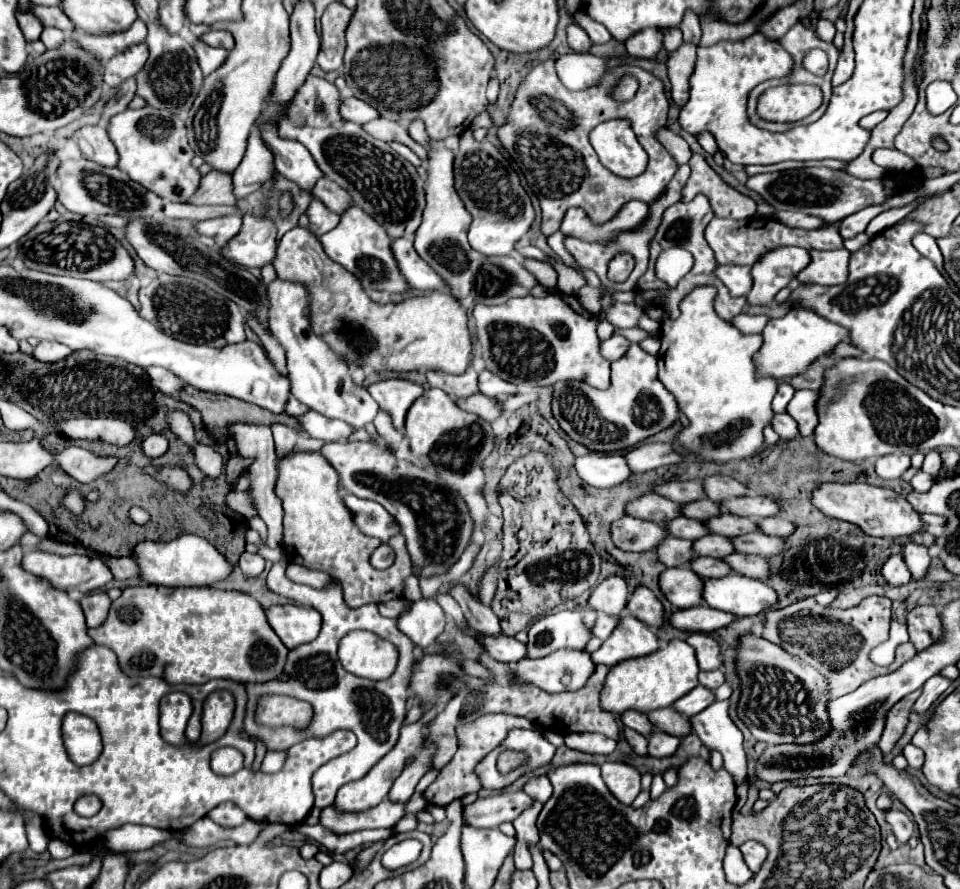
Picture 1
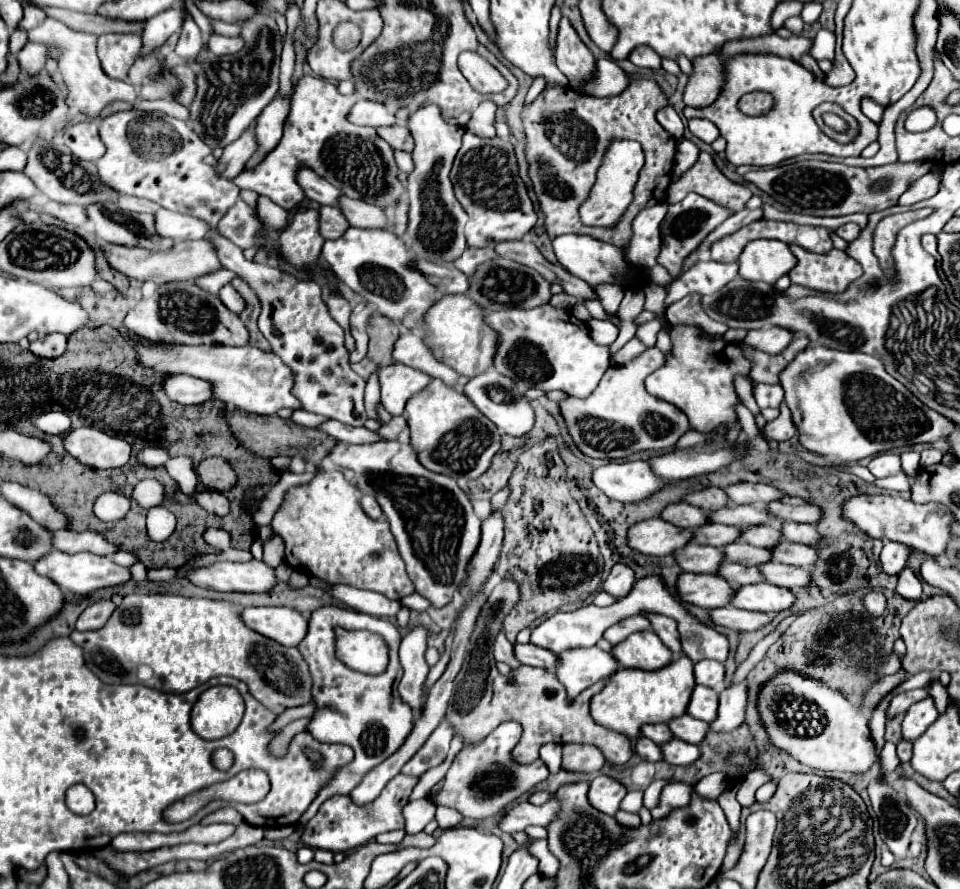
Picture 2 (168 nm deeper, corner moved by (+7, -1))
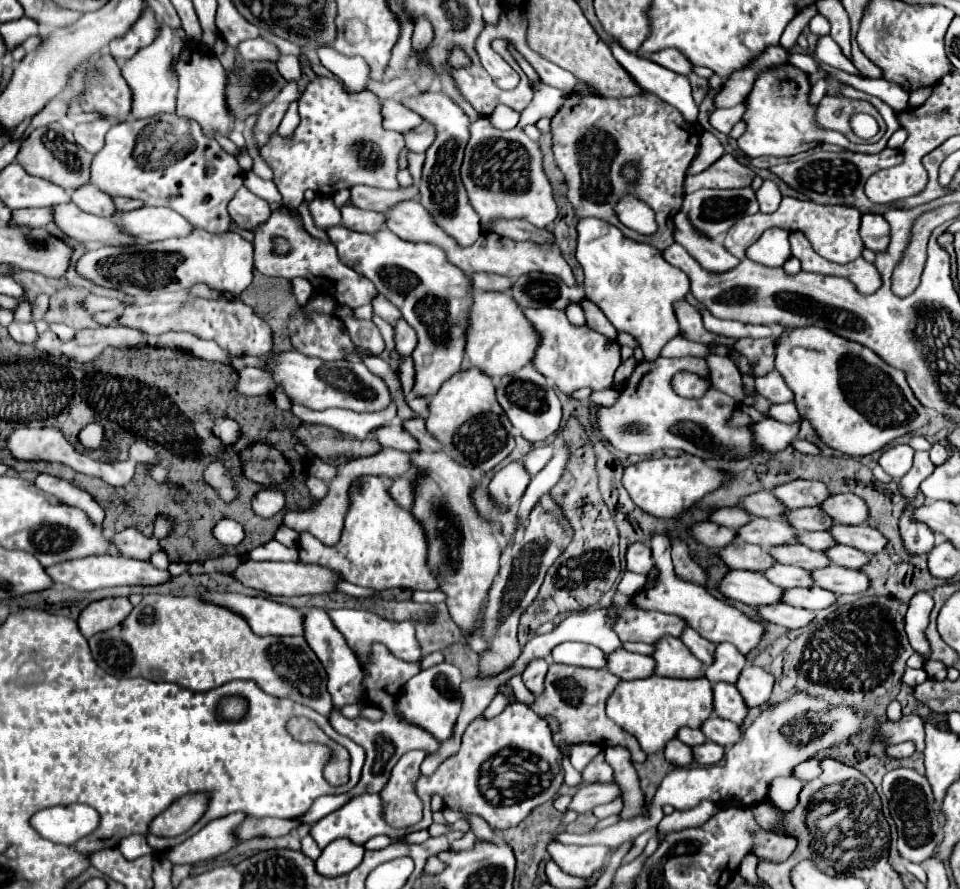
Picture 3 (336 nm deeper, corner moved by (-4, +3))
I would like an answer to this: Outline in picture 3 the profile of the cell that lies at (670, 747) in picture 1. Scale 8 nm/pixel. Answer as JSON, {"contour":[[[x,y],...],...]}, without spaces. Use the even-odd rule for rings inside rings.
{"contour":[[[712,741],[698,745],[698,747],[692,747],[692,751],[694,751],[696,763],[700,763],[700,765],[714,765],[714,763],[720,763],[724,757],[724,747],[716,745]]]}

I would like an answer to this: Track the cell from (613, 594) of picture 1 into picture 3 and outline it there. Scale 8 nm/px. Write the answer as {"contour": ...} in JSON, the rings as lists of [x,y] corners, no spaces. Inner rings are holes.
{"contour":[[[632,543],[626,553],[626,567],[634,573],[648,575],[652,569],[652,553],[646,543]]]}

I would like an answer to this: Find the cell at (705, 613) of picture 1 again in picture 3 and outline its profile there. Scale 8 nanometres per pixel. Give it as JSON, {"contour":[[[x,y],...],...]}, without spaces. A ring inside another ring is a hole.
{"contour":[[[778,603],[778,605],[760,607],[760,617],[764,621],[772,621],[772,623],[784,625],[788,629],[798,629],[798,627],[808,625],[816,617],[816,613],[812,613],[808,609],[802,609],[802,607],[792,607],[792,605],[786,605],[786,603]]]}

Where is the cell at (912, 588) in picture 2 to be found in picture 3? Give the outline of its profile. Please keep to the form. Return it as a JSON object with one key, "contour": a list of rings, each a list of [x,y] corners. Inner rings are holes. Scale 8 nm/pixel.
{"contour":[[[916,593],[912,597],[908,613],[906,613],[906,635],[908,635],[908,641],[910,641],[912,649],[916,653],[920,653],[922,657],[928,657],[928,653],[930,653],[930,645],[928,645],[924,629],[928,627],[932,605],[934,605],[934,601],[932,601],[930,593]]]}

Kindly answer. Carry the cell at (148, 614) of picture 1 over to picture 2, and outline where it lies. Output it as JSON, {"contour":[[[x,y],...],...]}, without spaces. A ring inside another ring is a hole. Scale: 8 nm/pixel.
{"contour":[[[131,593],[113,611],[105,627],[97,631],[73,631],[71,639],[85,649],[85,661],[93,673],[105,683],[141,683],[165,693],[187,693],[211,677],[229,675],[247,683],[249,693],[263,705],[281,713],[289,707],[307,705],[311,701],[311,679],[307,663],[297,647],[283,647],[257,631],[243,625],[239,609],[231,601],[213,601],[161,593]]]}

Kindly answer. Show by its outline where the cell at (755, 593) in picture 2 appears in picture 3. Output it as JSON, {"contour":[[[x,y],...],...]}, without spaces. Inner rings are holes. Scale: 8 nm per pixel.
{"contour":[[[796,587],[796,589],[786,589],[782,601],[788,605],[794,605],[794,607],[822,611],[836,603],[836,595],[832,591],[826,591],[820,587],[808,587],[808,589]]]}

